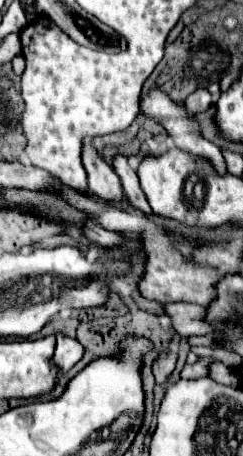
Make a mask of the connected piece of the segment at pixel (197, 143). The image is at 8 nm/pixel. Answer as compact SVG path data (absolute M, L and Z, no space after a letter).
M149 91L141 101L141 109L169 131L179 149L189 151L195 157L205 157L219 175L227 173L223 153L215 143L201 137L197 123L193 123L183 105L175 105L163 91Z

